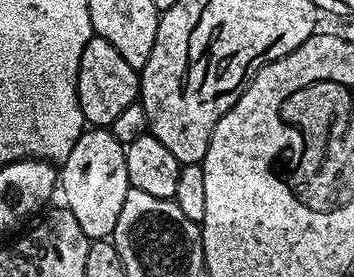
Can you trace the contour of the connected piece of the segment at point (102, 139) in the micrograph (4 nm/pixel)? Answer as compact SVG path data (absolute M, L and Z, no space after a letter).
M87 127L76 138L76 146L68 153L68 158L60 164L60 196L63 196L64 206L76 217L80 230L91 242L113 237L116 221L120 218L120 210L124 207L124 198L130 189L128 182L128 162L126 149L110 128Z

